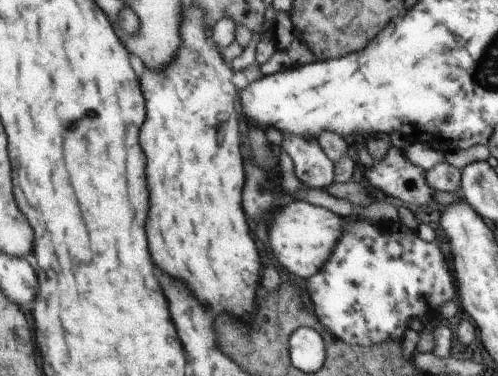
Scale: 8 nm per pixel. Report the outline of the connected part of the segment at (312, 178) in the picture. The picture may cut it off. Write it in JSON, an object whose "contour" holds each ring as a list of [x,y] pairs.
{"contour":[[[282,135],[281,149],[293,162],[293,172],[302,185],[322,189],[331,184],[333,162],[321,150],[315,139]]]}

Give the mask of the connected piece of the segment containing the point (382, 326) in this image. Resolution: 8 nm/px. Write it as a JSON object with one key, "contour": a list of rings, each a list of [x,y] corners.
{"contour":[[[357,215],[341,218],[343,238],[339,238],[339,246],[335,246],[335,254],[328,258],[327,266],[323,266],[323,270],[319,269],[313,277],[305,279],[306,292],[312,303],[312,312],[331,336],[342,340],[347,346],[371,347],[384,344],[387,341],[396,341],[401,344],[404,337],[403,332],[405,332],[406,328],[409,328],[407,324],[409,324],[411,319],[420,320],[421,316],[425,316],[428,319],[437,319],[436,311],[438,307],[445,305],[447,301],[455,296],[453,280],[451,280],[451,274],[449,274],[450,267],[445,264],[445,256],[443,256],[443,252],[439,248],[439,241],[437,239],[433,239],[430,242],[422,240],[417,235],[416,230],[409,229],[409,227],[401,224],[399,220],[373,222],[366,218],[359,218]]]}

